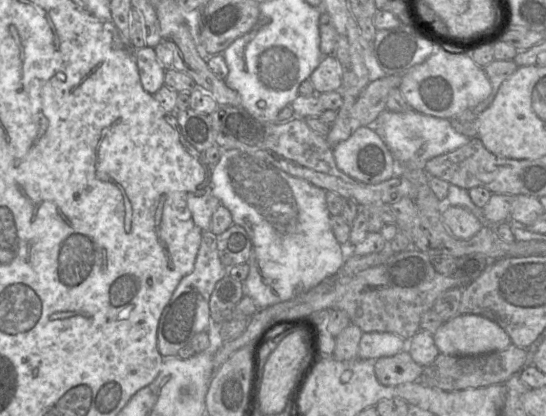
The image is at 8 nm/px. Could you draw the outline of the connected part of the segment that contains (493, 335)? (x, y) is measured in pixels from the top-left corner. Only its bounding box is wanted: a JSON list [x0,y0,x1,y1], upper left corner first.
[434,314,512,356]

